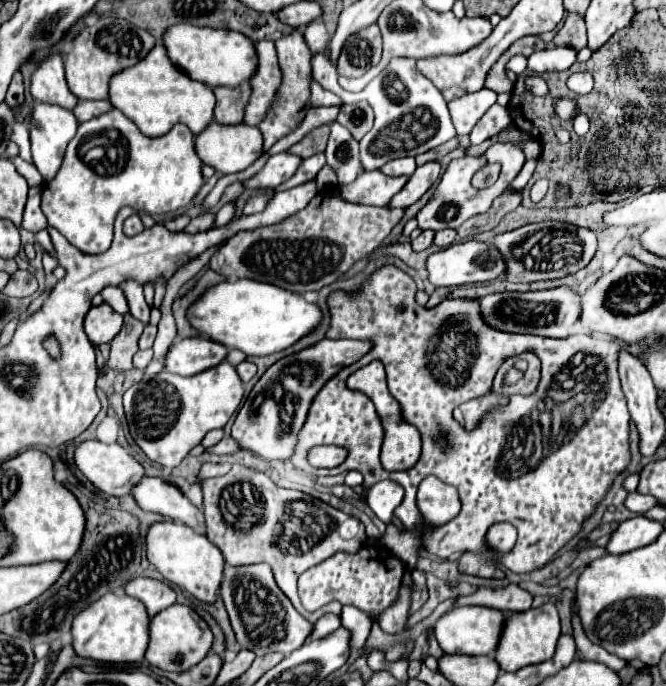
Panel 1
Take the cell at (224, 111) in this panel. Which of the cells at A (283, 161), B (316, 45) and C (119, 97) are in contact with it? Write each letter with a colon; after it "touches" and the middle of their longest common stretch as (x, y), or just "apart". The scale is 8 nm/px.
A: apart
B: apart
C: touches (215, 104)

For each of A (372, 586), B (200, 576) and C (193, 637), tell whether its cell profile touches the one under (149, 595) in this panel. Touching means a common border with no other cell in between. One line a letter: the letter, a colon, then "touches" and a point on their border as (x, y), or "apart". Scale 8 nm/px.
A: apart
B: touches (167, 581)
C: touches (163, 609)

